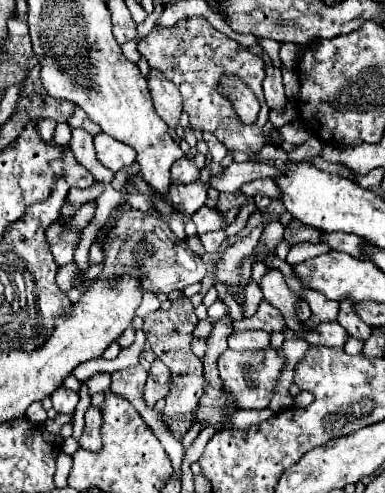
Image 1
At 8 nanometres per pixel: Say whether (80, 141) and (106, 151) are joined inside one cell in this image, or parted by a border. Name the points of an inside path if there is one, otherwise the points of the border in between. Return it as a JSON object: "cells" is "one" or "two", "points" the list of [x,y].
{"cells":"two","points":[[94,137],[97,160],[105,168],[115,173]]}

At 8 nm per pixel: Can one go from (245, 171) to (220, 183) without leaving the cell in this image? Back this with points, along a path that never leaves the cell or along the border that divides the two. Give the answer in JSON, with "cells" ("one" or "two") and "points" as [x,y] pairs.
{"cells":"one","points":[[233,179]]}

